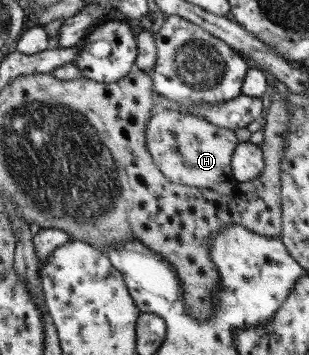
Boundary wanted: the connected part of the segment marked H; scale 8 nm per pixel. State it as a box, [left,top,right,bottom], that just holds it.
[147,108,239,189]

